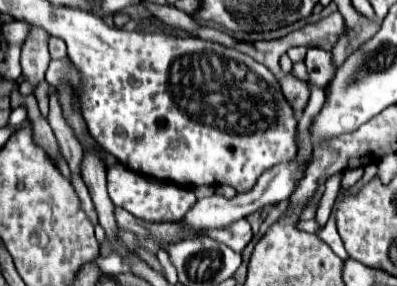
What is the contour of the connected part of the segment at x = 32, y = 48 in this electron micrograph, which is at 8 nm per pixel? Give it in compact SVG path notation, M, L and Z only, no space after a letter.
M31 26L29 38L25 40L23 50L21 50L23 76L27 82L33 84L33 88L37 88L39 82L45 80L45 72L51 62L49 52L47 52L47 40L49 40L49 34L45 30Z

